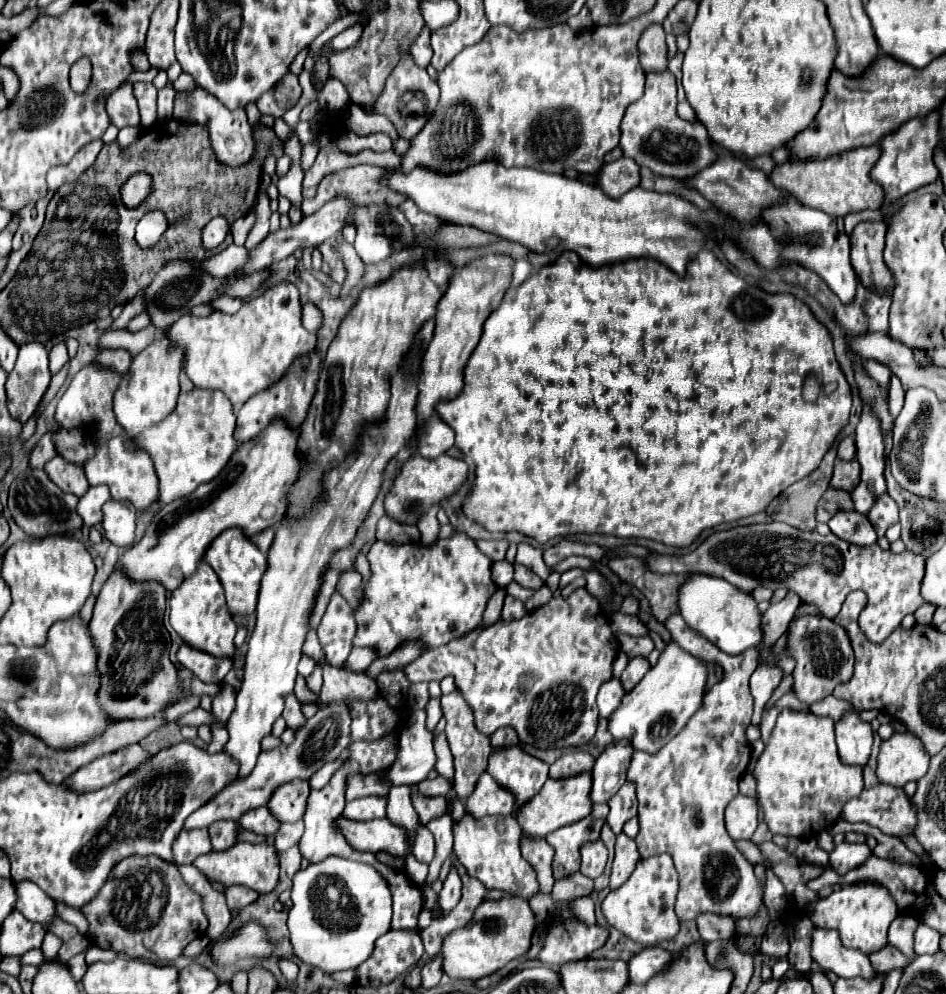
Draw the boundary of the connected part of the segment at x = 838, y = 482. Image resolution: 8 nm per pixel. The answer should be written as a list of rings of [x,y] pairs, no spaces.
[[[837,458],[835,472],[831,478],[831,486],[851,492],[859,484],[859,476],[861,476],[861,468],[859,468],[857,460],[839,460]]]

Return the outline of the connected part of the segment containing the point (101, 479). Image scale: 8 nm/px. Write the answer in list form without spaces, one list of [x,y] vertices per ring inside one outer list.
[[[111,438],[105,444],[97,444],[97,454],[83,464],[87,480],[91,486],[107,484],[113,500],[129,500],[139,512],[147,510],[151,504],[159,502],[159,480],[155,476],[155,468],[151,458],[145,452],[127,452],[123,440]]]

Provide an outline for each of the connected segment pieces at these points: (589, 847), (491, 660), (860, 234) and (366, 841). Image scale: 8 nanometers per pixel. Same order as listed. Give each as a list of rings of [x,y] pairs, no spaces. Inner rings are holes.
[[[593,840],[591,844],[583,844],[581,848],[581,874],[589,878],[597,878],[603,874],[607,864],[607,848],[603,840]]]
[[[577,588],[569,598],[551,598],[545,606],[529,612],[521,620],[495,622],[487,628],[473,630],[449,644],[423,652],[417,660],[403,668],[407,680],[429,682],[453,674],[457,690],[473,708],[475,726],[491,736],[501,726],[513,726],[523,744],[535,748],[577,748],[593,740],[597,728],[595,696],[603,682],[611,678],[611,666],[617,656],[615,636],[609,618],[601,610],[597,598],[587,588]]]
[[[859,222],[851,232],[851,264],[861,276],[863,284],[875,292],[893,290],[893,276],[883,262],[885,222]]]
[[[343,814],[335,820],[335,828],[343,832],[345,840],[359,852],[379,852],[385,850],[393,856],[407,854],[407,834],[393,826],[387,818],[383,820],[347,820]]]

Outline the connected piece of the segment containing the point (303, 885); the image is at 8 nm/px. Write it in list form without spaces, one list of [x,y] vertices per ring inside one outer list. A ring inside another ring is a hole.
[[[329,856],[317,864],[309,864],[307,868],[301,868],[293,876],[291,900],[293,900],[293,906],[289,910],[287,926],[291,932],[291,944],[293,944],[295,956],[301,958],[305,964],[321,968],[327,974],[337,972],[337,970],[357,968],[373,952],[375,940],[391,928],[389,926],[391,924],[391,890],[389,890],[387,880],[375,868],[371,868],[367,864],[345,860],[339,856]],[[321,876],[325,878],[323,888],[327,886],[327,882],[329,882],[327,876],[329,876],[329,878],[335,878],[331,884],[335,884],[341,890],[341,898],[335,904],[327,904],[323,910],[321,910]]]

